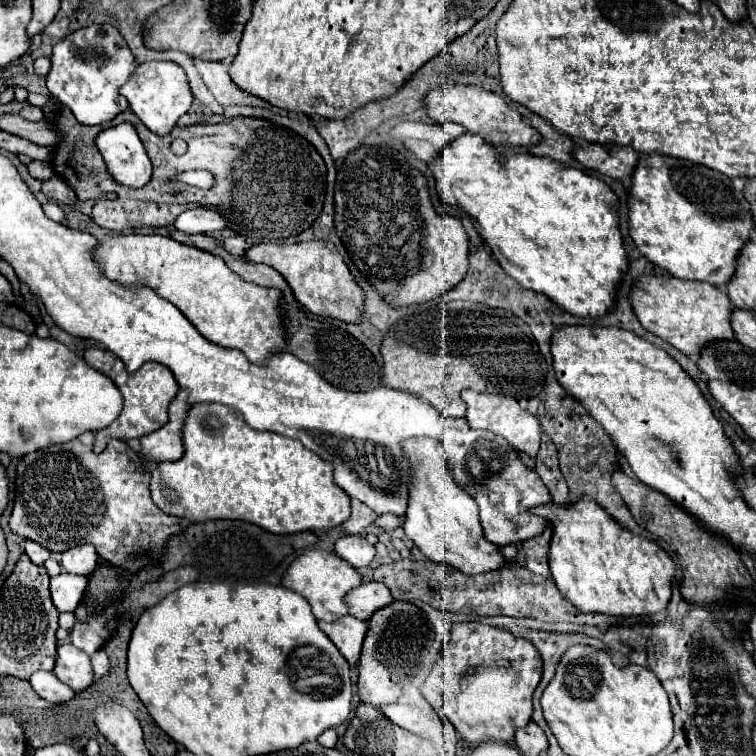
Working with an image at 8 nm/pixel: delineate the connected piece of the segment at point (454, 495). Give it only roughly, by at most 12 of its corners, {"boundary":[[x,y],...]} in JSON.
{"boundary":[[445,445],[401,447],[413,465],[405,535],[431,561],[497,571],[477,503]]}

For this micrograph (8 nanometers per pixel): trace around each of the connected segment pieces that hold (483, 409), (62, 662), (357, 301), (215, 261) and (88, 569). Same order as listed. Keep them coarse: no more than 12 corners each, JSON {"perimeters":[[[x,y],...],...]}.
{"perimeters":[[[465,389],[471,429],[535,457],[541,425],[505,395]],[[71,643],[57,647],[53,673],[73,691],[93,683],[89,655]],[[329,241],[253,245],[311,313],[359,323],[363,289]],[[115,235],[107,279],[153,289],[255,365],[285,349],[283,293],[163,235]],[[77,545],[63,553],[69,573],[91,575],[97,567],[93,545]]]}

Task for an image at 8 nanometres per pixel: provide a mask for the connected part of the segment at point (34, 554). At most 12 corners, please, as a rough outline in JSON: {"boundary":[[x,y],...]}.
{"boundary":[[35,541],[25,543],[25,553],[35,565],[49,559],[49,551]]}

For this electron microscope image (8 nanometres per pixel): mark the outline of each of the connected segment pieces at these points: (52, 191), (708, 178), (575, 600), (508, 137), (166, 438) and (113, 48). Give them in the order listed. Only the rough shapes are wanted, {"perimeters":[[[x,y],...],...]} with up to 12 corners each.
{"perimeters":[[[53,177],[43,183],[43,193],[65,205],[75,205],[73,189]],[[641,157],[629,233],[677,279],[727,285],[755,229],[729,177]],[[593,499],[533,509],[581,613],[665,611],[675,561]],[[483,87],[427,93],[437,123],[459,123],[499,151],[537,145],[539,131]],[[185,393],[169,405],[169,423],[141,437],[141,457],[177,461],[189,405]],[[113,25],[53,47],[47,89],[79,123],[129,107],[135,67]]]}

